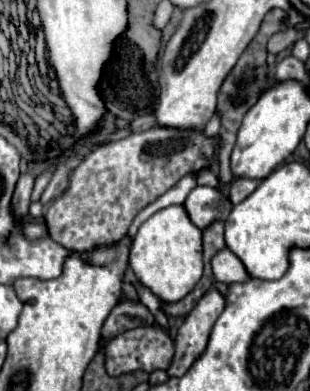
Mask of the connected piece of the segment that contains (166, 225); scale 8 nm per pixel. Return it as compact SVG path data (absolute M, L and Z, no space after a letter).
M182 205L160 209L140 225L130 249L130 267L136 279L164 303L176 303L194 289L204 269L202 239Z

